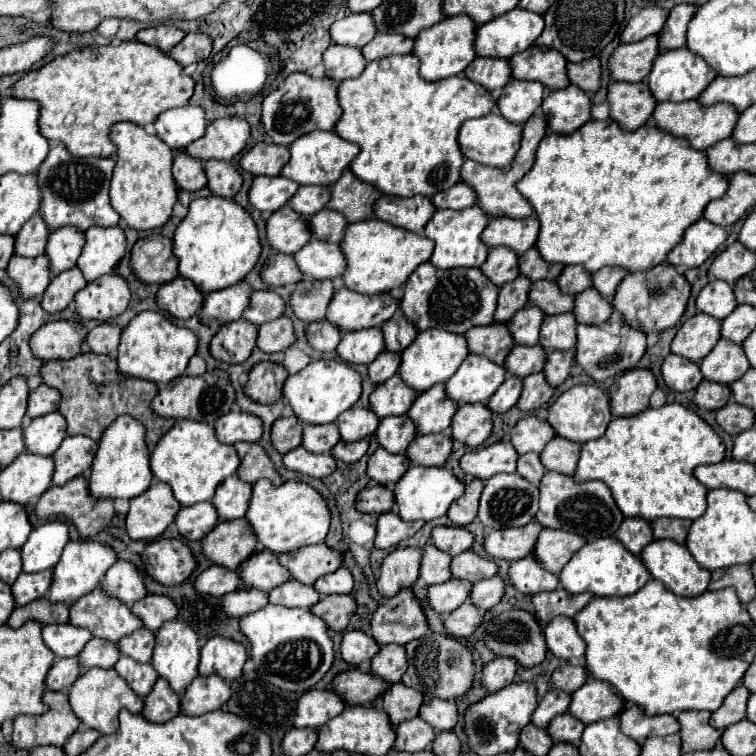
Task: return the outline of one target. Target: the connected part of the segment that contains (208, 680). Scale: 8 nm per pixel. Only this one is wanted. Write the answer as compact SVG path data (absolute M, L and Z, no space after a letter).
M197 677L181 697L181 713L203 715L207 711L217 711L227 703L229 697L231 689L221 677Z

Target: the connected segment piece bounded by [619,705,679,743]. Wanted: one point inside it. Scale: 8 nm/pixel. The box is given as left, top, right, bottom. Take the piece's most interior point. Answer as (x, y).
(633, 724)

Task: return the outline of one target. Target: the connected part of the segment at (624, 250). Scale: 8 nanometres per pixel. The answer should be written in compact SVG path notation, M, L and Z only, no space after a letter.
M609 119L609 121L587 121L581 129L577 129L571 135L557 135L557 133L545 135L537 147L533 167L529 169L529 173L521 181L517 181L517 189L531 203L531 207L535 211L535 217L539 221L539 235L537 235L535 249L541 253L541 257L547 263L583 265L587 273L593 273L601 267L621 267L621 269L627 269L631 273L637 273L637 271L643 273L643 271L653 269L661 261L665 261L667 253L673 249L673 245L677 245L683 231L703 215L703 209L709 201L723 197L723 193L727 191L727 177L709 169L705 151L691 149L687 145L687 141L677 139L673 135L665 135L655 125L643 125L637 131L621 131L619 125Z

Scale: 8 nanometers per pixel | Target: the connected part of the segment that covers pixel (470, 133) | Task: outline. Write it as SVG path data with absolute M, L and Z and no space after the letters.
M485 115L469 119L461 125L459 147L465 159L473 159L489 167L505 167L513 161L523 125L505 121L501 115Z

